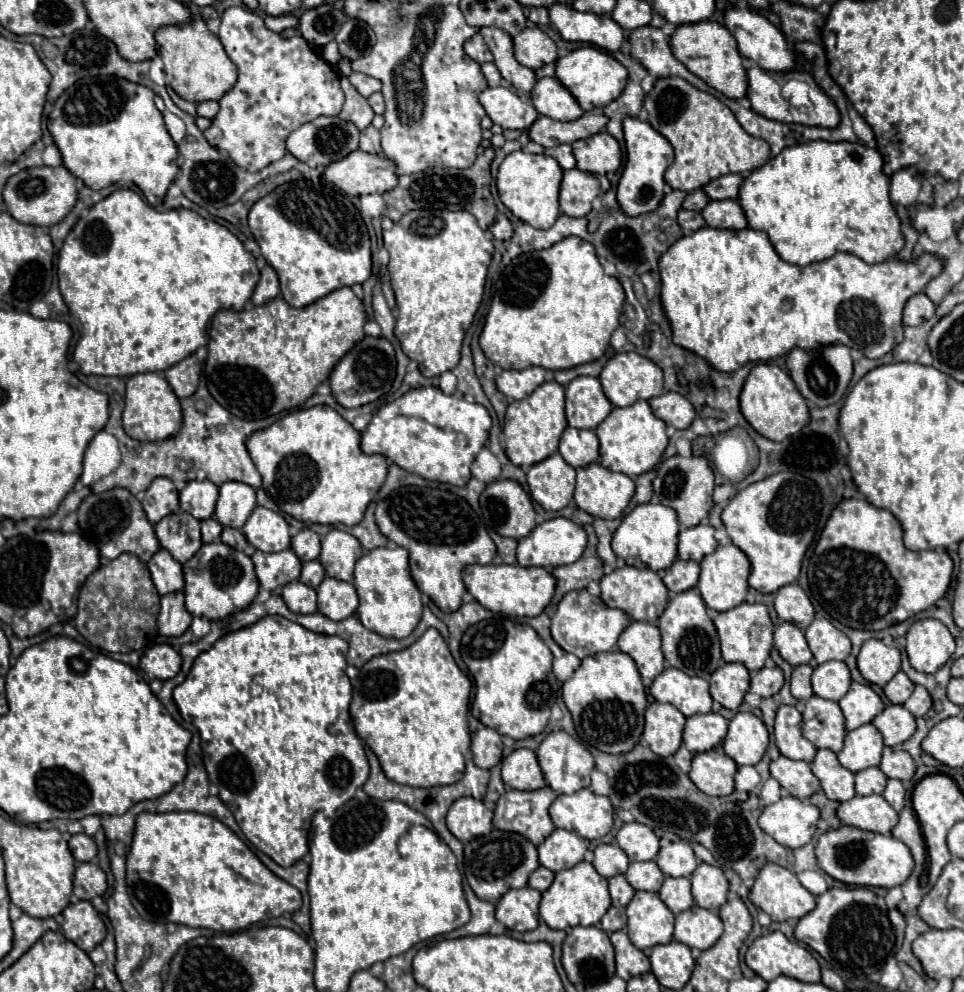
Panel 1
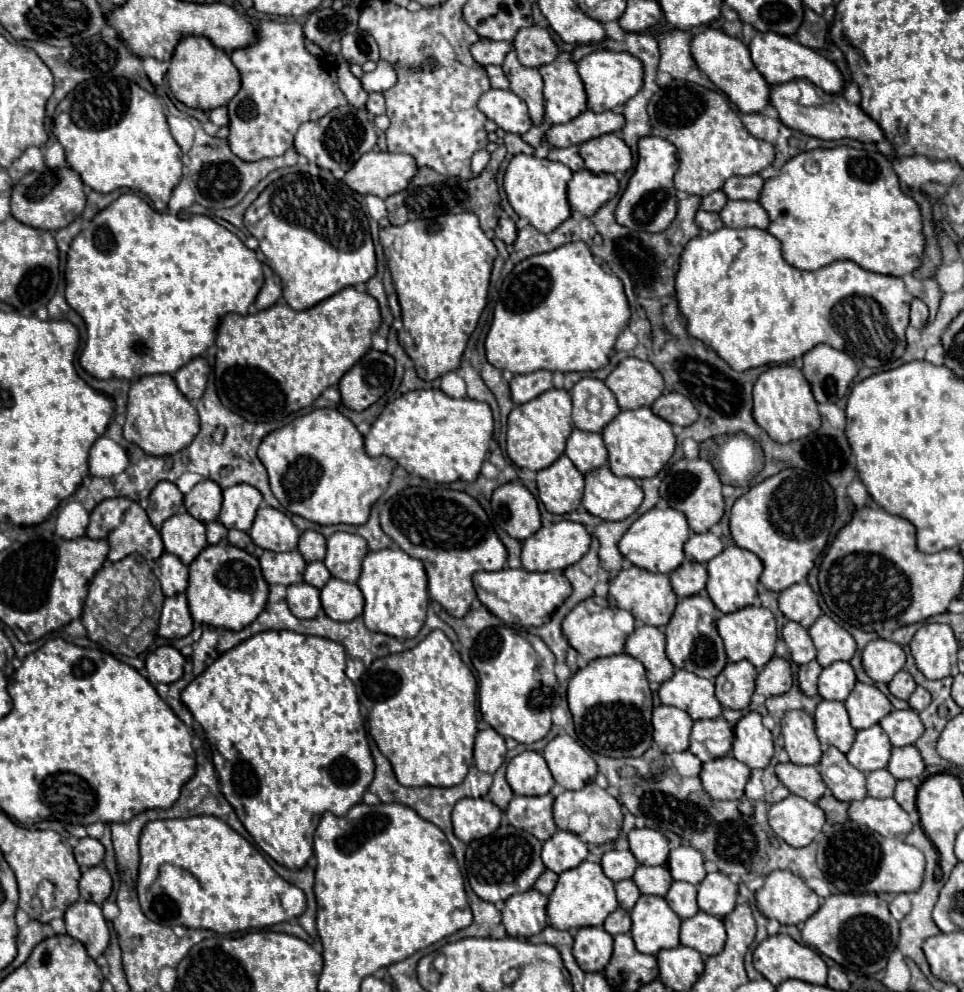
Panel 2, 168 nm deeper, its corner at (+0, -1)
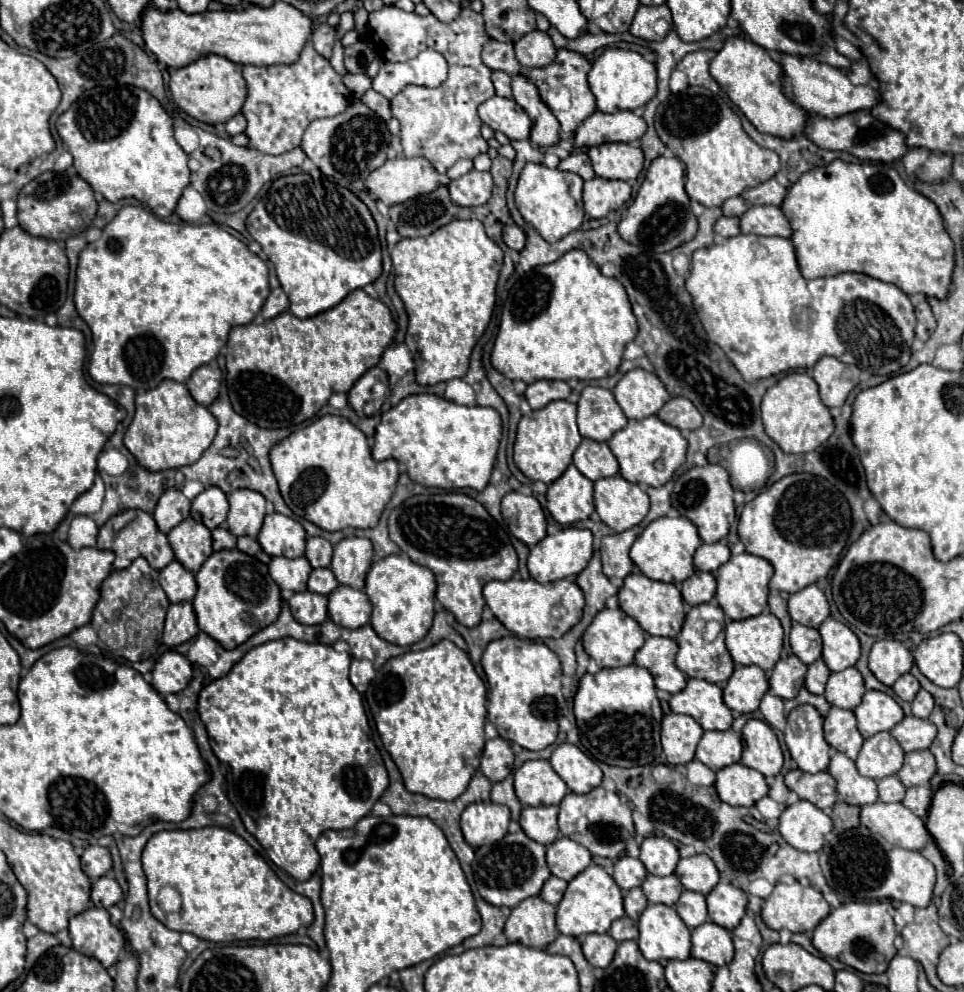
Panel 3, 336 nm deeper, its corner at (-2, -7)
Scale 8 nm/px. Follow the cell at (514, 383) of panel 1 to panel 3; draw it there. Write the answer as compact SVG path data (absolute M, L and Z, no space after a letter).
M536 381L536 383L528 385L524 395L532 409L542 409L552 401L566 399L570 393L572 393L572 389L566 381Z

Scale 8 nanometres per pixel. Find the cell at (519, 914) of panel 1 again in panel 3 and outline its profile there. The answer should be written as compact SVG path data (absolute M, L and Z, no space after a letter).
M528 897L512 909L504 927L504 935L510 943L544 949L558 937L554 915L554 905L546 903L542 897Z

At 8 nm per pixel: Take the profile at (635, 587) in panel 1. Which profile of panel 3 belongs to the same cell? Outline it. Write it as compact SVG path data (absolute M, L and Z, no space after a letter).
M630 573L624 579L624 587L618 591L618 599L620 599L620 609L626 611L632 619L636 619L648 635L660 635L670 639L678 637L682 623L686 619L686 609L678 587L674 587L672 583L654 581L642 573Z

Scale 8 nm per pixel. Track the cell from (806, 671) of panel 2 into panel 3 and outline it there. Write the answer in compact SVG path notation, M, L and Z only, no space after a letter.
M822 659L814 661L812 665L808 665L808 673L806 673L806 681L804 687L814 693L814 695L822 695L826 689L826 681L830 677L830 669L826 667L826 663Z

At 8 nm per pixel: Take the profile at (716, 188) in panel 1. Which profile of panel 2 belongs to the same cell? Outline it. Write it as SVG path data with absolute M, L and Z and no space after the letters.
M734 175L724 183L722 191L728 199L758 199L762 185L764 179L760 175Z

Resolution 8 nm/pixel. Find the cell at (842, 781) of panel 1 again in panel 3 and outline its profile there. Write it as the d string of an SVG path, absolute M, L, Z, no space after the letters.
M836 753L830 761L828 773L838 781L838 795L850 805L868 805L878 801L876 781L862 777L852 759L842 753Z

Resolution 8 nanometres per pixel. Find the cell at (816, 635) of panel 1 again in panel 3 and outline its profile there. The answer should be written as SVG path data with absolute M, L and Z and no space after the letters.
M828 617L818 631L824 641L822 657L830 671L842 671L856 665L860 659L860 641L848 625L836 621L834 617Z

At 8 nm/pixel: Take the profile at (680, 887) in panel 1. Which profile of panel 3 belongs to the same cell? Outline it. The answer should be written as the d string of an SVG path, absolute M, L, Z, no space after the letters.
M684 891L674 905L676 913L682 917L688 929L696 929L698 925L708 921L708 909L706 909L706 897L696 891Z

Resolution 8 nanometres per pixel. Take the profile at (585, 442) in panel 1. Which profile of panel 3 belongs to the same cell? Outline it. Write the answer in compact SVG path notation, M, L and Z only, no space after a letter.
M582 439L580 447L574 453L574 465L582 475L586 475L592 481L612 477L620 469L608 443L598 443L592 439Z

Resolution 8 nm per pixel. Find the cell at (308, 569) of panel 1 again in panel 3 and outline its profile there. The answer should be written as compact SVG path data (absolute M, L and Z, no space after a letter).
M312 569L308 579L308 591L330 595L338 587L338 581L330 569Z

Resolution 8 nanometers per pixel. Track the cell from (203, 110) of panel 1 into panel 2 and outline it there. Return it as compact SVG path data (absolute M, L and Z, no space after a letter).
M216 107L216 109L208 111L208 119L210 119L214 125L218 125L218 127L228 125L228 111L226 111L226 107Z

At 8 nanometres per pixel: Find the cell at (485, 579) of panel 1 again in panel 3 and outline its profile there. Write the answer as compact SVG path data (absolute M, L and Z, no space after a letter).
M510 579L510 581L490 581L484 587L486 605L498 617L498 621L518 637L526 639L546 639L562 637L572 629L584 611L584 593L574 579L560 579L556 583L538 583L534 579Z

